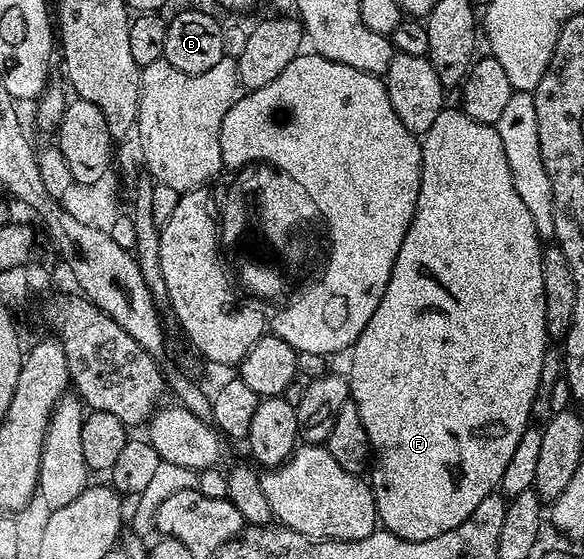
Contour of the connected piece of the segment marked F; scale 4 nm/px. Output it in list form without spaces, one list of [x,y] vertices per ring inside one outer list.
[[[442,109],[435,117],[431,129],[427,129],[421,144],[421,184],[415,213],[403,245],[395,257],[395,265],[389,274],[387,289],[371,313],[371,321],[363,329],[351,348],[353,364],[347,370],[351,401],[359,409],[363,429],[367,429],[369,446],[375,458],[371,463],[371,486],[377,518],[380,526],[395,537],[407,541],[431,541],[447,529],[455,529],[475,513],[475,505],[483,497],[494,494],[501,486],[501,478],[507,463],[514,456],[524,431],[531,427],[529,414],[541,387],[541,374],[545,371],[545,302],[543,301],[543,240],[531,221],[531,213],[519,193],[515,193],[515,181],[511,181],[511,169],[507,165],[507,153],[503,153],[503,141],[499,141],[496,126],[475,121],[460,109]]]

